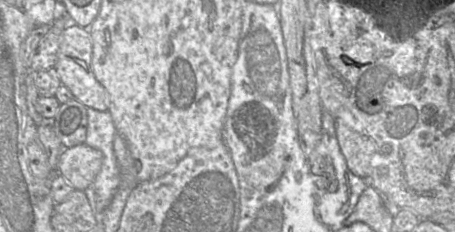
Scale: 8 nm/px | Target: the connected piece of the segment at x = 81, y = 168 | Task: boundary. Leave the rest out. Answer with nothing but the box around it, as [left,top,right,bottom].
[58,143,102,191]

